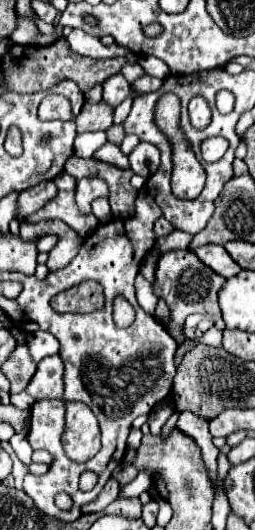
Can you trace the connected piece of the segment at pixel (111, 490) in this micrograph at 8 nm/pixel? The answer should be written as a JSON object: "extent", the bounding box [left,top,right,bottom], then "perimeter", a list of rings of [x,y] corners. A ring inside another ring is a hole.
{"extent":[84,478,120,514],"perimeter":[[[110,478],[108,482],[106,482],[106,486],[102,488],[102,492],[98,494],[98,498],[96,500],[92,500],[88,506],[84,506],[84,514],[90,514],[90,512],[100,512],[100,510],[104,510],[110,502],[114,502],[116,500],[116,496],[118,496],[118,490],[120,490],[120,484],[118,484],[118,480],[114,480],[114,478]]]}

